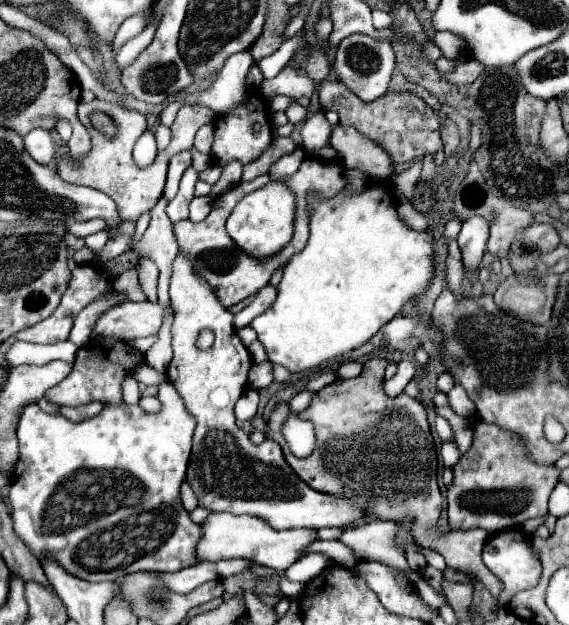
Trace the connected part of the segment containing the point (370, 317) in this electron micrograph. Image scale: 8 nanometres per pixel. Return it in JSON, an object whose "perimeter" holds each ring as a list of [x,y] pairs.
{"perimeter":[[[369,184],[367,190],[363,194],[357,194],[357,196],[345,196],[343,192],[337,194],[335,198],[329,198],[329,200],[317,200],[315,196],[311,196],[311,208],[313,208],[313,214],[311,214],[311,236],[309,236],[309,242],[307,246],[295,254],[287,264],[285,264],[285,272],[283,272],[283,278],[277,286],[279,294],[277,294],[277,300],[273,302],[273,306],[269,310],[265,310],[261,316],[257,316],[249,326],[257,332],[257,338],[261,340],[261,344],[265,346],[267,350],[267,358],[269,362],[275,362],[275,364],[281,364],[285,366],[289,372],[299,372],[299,370],[309,370],[309,368],[317,368],[321,362],[329,360],[329,358],[335,358],[335,356],[341,356],[361,344],[365,344],[383,324],[387,324],[399,310],[401,306],[407,302],[407,300],[413,300],[417,294],[423,294],[429,286],[429,280],[433,278],[433,238],[431,234],[427,232],[415,232],[415,230],[409,230],[399,218],[397,218],[397,212],[395,212],[395,202],[393,202],[393,194],[391,194],[391,186],[389,184]]]}

